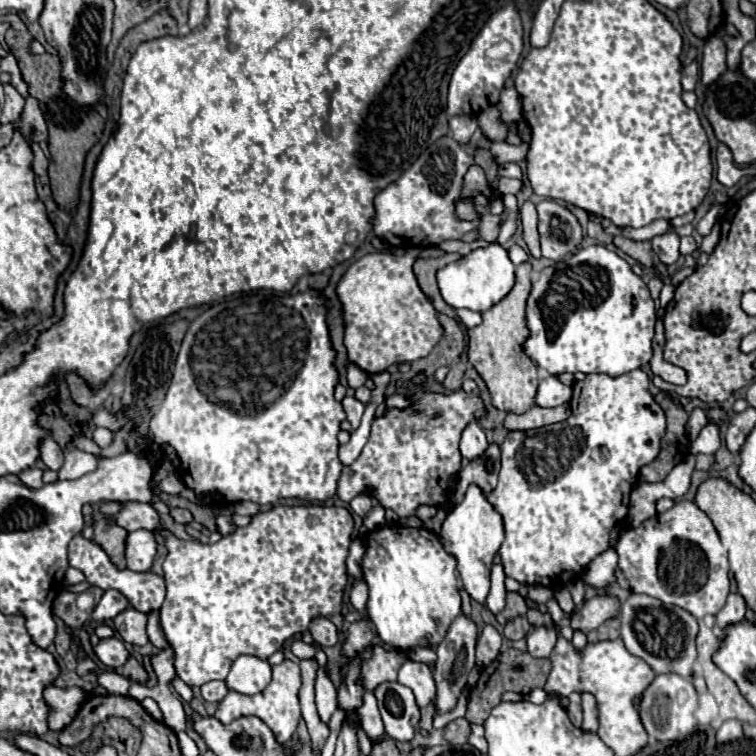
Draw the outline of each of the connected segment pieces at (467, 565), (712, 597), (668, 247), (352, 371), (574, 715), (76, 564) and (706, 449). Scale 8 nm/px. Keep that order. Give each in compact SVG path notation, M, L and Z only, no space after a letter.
M472 484L464 500L446 516L440 530L440 540L444 544L444 550L458 560L458 574L462 578L464 590L472 600L484 604L490 592L490 568L494 564L494 556L500 550L500 544L504 542L504 524L502 516L492 508L478 486Z
M678 500L668 512L656 514L654 518L642 522L638 528L626 530L618 540L618 556L620 560L616 568L616 580L622 588L638 594L648 594L662 600L664 604L680 606L696 618L702 618L704 614L716 614L726 604L726 596L730 592L728 552L724 550L710 518L694 502Z
M666 232L652 238L652 250L658 254L658 258L664 264L674 264L678 260L680 256L678 244L680 244L680 236L676 232Z
M354 364L348 368L348 386L350 388L360 388L366 382L366 378L368 378L368 374L362 368L358 368Z
M573 692L568 697L569 705L567 707L568 716L575 727L581 728L583 713L581 706L581 698L577 692Z
M76 534L68 546L68 562L72 564L72 568L80 570L86 580L90 582L90 586L98 586L102 590L118 590L122 592L130 606L148 614L152 610L158 610L164 602L164 596L166 596L166 586L164 586L164 578L154 574L154 572L132 572L132 570L118 570L114 566L114 562L110 562L110 556L102 550L102 546L98 546L94 540L86 540L80 534Z
M708 424L708 426L698 434L698 438L692 442L690 452L692 452L694 456L698 456L698 454L714 454L718 448L720 448L718 426L716 426L716 424Z

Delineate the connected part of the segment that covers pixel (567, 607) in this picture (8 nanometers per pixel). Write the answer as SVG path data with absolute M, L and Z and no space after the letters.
M562 589L558 591L555 594L555 598L558 604L560 605L560 607L562 608L562 610L564 610L568 614L573 613L575 606L574 606L571 594L569 593L568 590Z

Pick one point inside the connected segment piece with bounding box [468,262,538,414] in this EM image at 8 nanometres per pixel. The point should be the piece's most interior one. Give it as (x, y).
(494, 347)

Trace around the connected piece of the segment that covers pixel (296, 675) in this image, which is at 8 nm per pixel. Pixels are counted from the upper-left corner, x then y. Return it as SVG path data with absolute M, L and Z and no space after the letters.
M284 660L282 664L276 664L272 668L272 682L266 686L266 690L262 690L256 696L244 696L238 692L228 692L226 698L218 704L218 710L214 716L222 724L230 724L242 716L258 716L260 720L264 720L272 728L276 740L286 744L294 736L298 720L302 716L300 714L300 702L298 702L298 690L300 690L300 668L298 668L298 664Z

